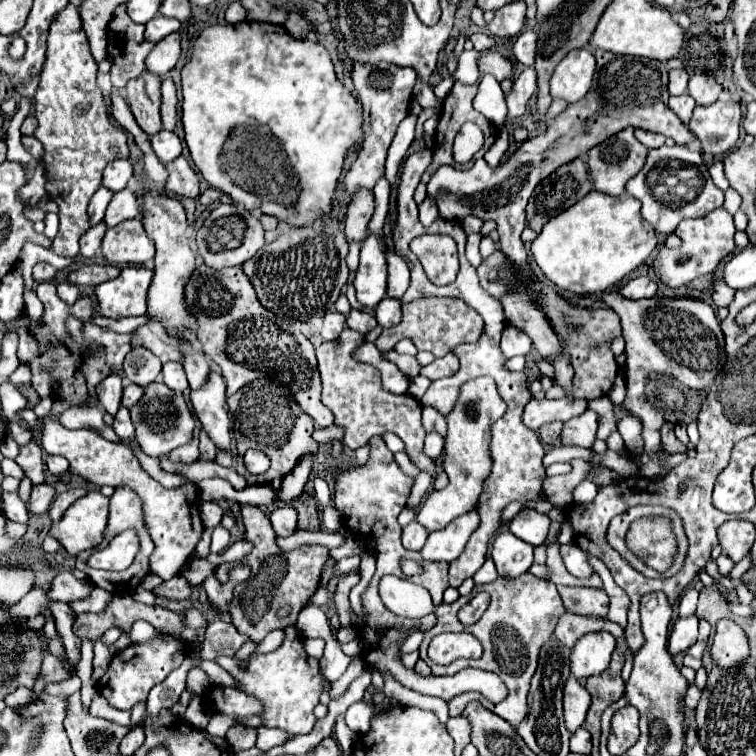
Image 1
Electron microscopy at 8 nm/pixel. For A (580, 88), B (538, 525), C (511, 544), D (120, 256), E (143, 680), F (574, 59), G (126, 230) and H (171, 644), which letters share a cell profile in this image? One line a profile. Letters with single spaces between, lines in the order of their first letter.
A F
B
C
D G
E H

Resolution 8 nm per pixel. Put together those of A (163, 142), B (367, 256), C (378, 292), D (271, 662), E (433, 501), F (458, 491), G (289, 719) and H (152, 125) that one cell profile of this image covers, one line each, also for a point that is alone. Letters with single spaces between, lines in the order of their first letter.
A
B C
D G
E F
H

